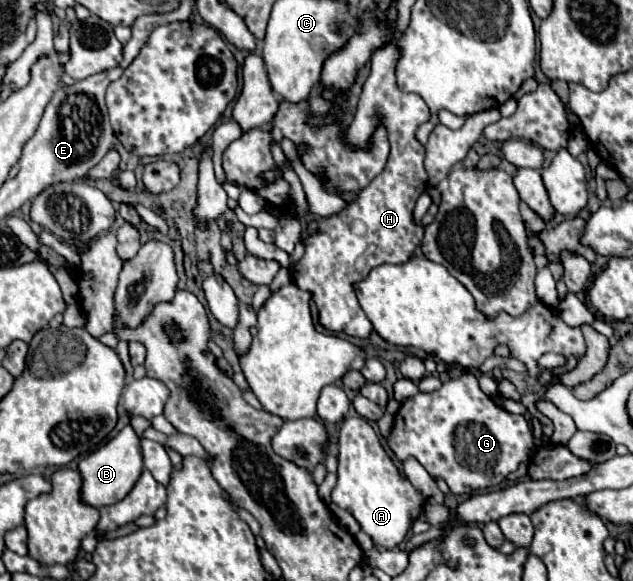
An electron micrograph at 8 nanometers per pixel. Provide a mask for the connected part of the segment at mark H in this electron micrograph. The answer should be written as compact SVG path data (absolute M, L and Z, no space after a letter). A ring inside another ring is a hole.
M396 43L382 47L372 55L372 73L362 87L362 95L358 101L358 109L354 121L350 123L344 145L354 149L370 149L370 137L376 131L376 125L382 123L386 127L390 155L384 171L372 179L370 185L358 191L356 199L346 205L340 213L330 217L322 217L320 221L310 221L304 235L304 257L296 263L292 277L300 289L312 291L314 303L320 309L320 323L330 331L344 331L352 337L368 337L372 333L372 323L362 311L358 297L354 293L354 285L370 273L370 269L382 263L406 263L420 239L424 235L422 225L412 219L412 211L418 195L426 189L426 169L424 169L424 147L414 137L420 123L430 119L430 111L426 103L414 93L402 93L396 87L394 67L398 59ZM362 219L368 227L366 235L358 237L350 233L350 221Z

